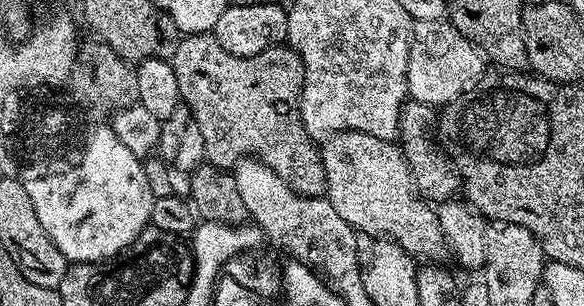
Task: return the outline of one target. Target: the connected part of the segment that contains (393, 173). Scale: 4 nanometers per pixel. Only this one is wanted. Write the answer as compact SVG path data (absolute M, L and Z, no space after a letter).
M343 130L323 139L320 155L326 168L328 203L353 230L369 238L386 238L390 242L397 242L414 260L440 260L446 254L444 233L438 224L436 211L416 193L408 161L404 158L403 149L395 141L387 142L366 132Z

